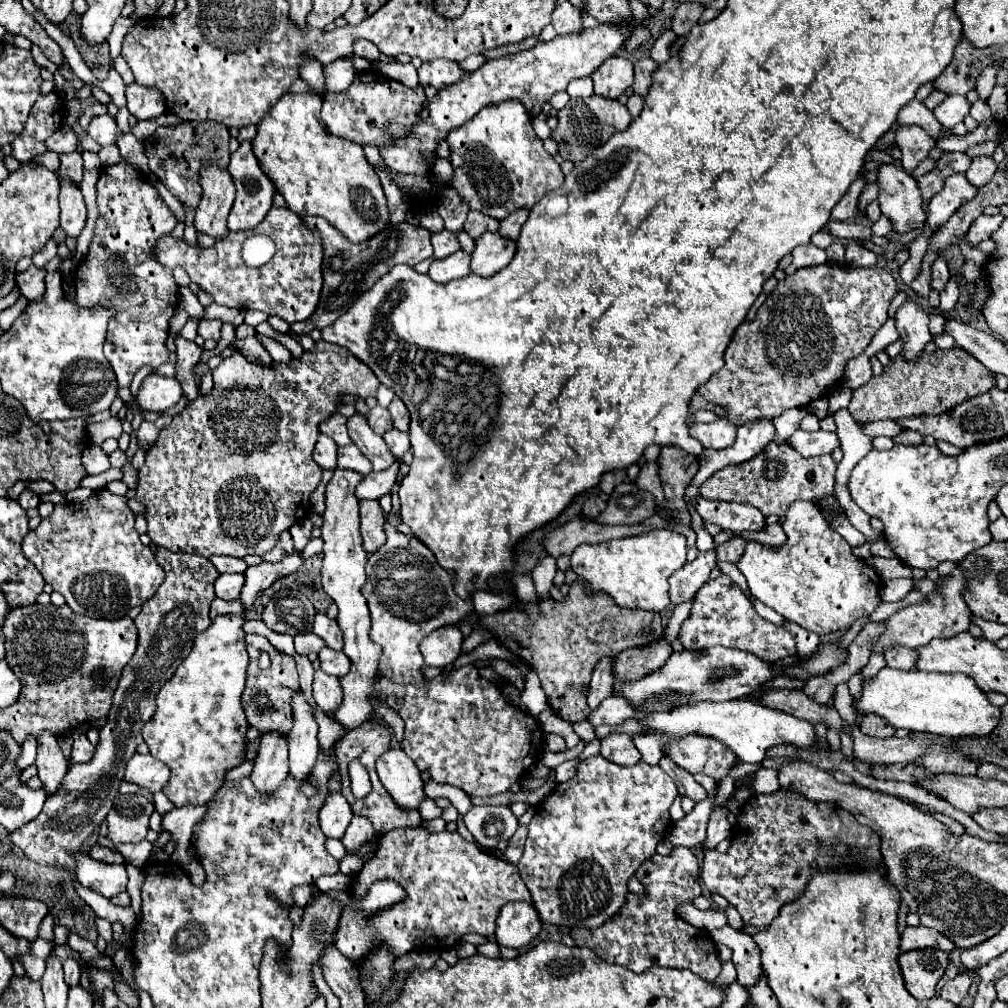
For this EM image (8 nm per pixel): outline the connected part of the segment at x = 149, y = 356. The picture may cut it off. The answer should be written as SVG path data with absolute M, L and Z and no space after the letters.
M126 162L100 170L98 208L100 216L88 256L74 272L74 300L84 308L104 306L116 312L108 326L104 354L114 368L118 386L126 388L138 368L152 366L152 370L156 370L168 362L168 320L178 306L178 286L172 278L172 270L162 268L148 254L162 234L174 230L176 216L158 196L156 188Z

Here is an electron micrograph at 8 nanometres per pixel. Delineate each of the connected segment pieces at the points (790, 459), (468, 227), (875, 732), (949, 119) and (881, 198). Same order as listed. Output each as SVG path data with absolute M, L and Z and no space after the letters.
M772 440L762 454L742 462L722 468L722 472L716 472L700 486L700 496L708 500L738 500L742 504L756 506L764 516L776 514L784 516L790 504L796 500L808 500L818 502L822 496L834 494L834 472L836 462L832 458L804 458L790 448L786 442Z
M470 210L470 212L468 212L468 218L466 218L466 222L464 222L464 232L468 232L468 234L476 240L476 238L480 238L486 230L496 232L498 226L500 226L498 220L490 218L490 216L482 214L482 212Z
M862 716L860 718L860 730L868 736L876 736L876 738L888 738L888 736L894 736L896 728L886 724L886 720L882 720L880 716Z
M948 96L940 106L934 108L934 116L946 128L952 128L954 124L962 122L964 116L968 116L968 112L970 102L966 100L966 96Z
M882 164L878 168L878 202L882 214L894 222L896 232L922 228L926 214L922 210L920 190L916 180L896 164Z

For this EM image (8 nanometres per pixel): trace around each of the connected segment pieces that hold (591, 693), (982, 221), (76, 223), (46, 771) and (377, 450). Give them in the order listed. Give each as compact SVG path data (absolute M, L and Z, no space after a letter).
M604 658L594 668L590 690L588 690L588 706L590 706L590 710L598 708L598 704L612 694L614 678L612 678L612 672L610 672L610 662L612 662L612 658Z
M996 214L996 216L978 216L972 224L972 228L968 230L968 240L970 240L970 246L976 246L978 242L990 238L1002 224L1004 216L1002 214Z
M60 182L60 226L68 236L78 236L86 222L86 204L78 184Z
M48 730L38 736L36 768L38 768L38 778L42 780L46 794L52 796L54 792L58 792L68 766L66 766L64 754L60 750L58 738Z
M354 412L348 418L348 432L358 450L372 462L374 470L384 470L394 462L394 456L386 448L386 442L368 426L368 418L364 414Z

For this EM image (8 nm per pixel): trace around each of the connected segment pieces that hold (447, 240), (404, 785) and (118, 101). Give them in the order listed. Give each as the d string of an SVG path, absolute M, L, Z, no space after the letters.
M442 230L432 234L432 246L434 246L434 258L446 258L460 248L460 242L452 232Z
M392 748L382 754L376 762L376 770L380 782L402 810L418 810L420 802L426 800L420 770L402 748Z
M110 64L110 72L108 72L108 78L102 80L98 84L104 92L108 92L108 96L112 98L112 102L118 106L118 108L124 108L126 106L126 98L124 98L124 80L120 78L120 74L114 70L114 64Z

